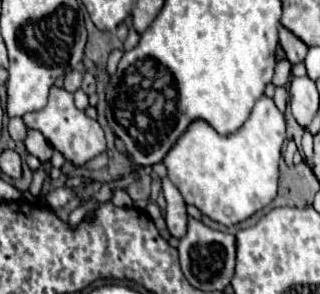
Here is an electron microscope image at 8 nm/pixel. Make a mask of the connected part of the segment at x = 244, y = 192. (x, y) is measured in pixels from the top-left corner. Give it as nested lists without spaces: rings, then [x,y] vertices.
[[[263,95],[245,125],[231,137],[221,137],[213,127],[205,125],[205,121],[193,121],[185,137],[167,153],[163,165],[187,205],[197,207],[205,217],[225,227],[233,227],[275,199],[283,143],[283,113]]]

